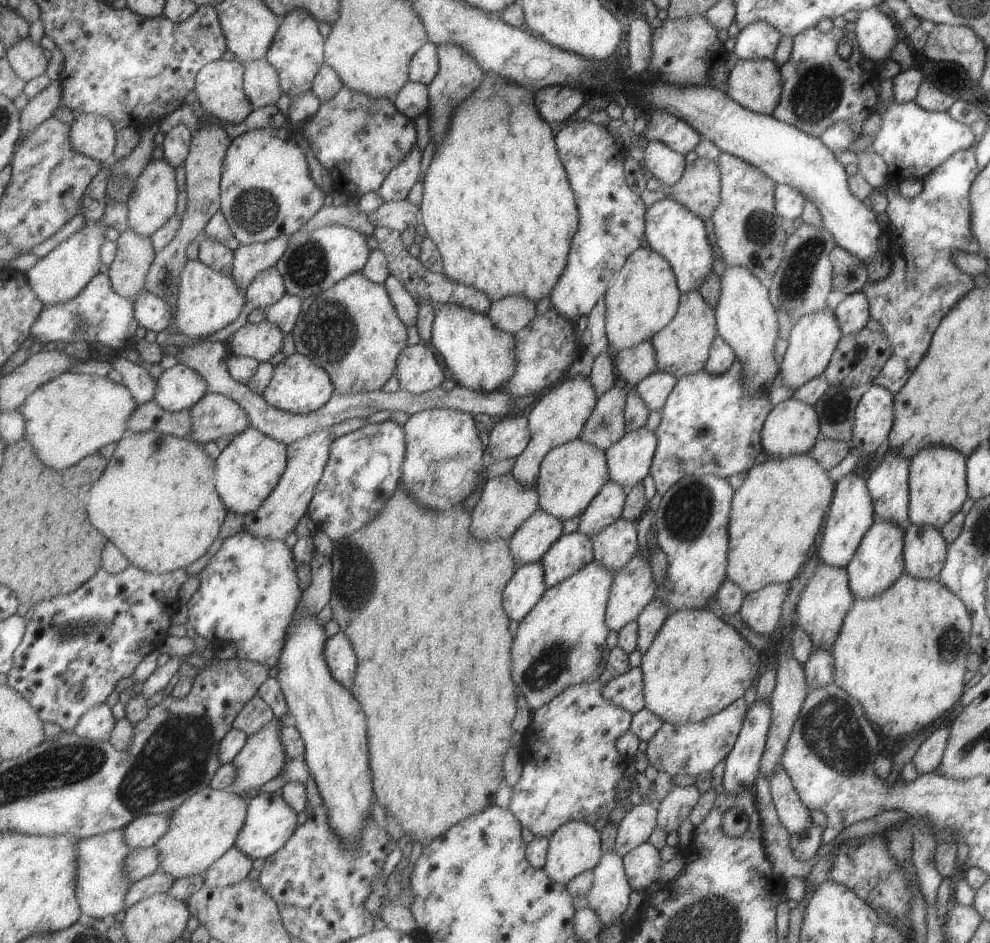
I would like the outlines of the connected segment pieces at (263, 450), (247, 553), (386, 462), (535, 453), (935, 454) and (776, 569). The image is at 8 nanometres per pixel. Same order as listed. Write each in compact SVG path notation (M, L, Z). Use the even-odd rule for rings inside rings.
M251 425L234 436L216 459L215 484L228 512L244 516L257 510L274 490L285 468L286 445L283 442L262 434Z
M243 530L225 538L219 550L198 574L199 588L187 603L191 608L188 626L193 627L195 633L206 641L210 650L216 652L233 643L237 659L273 667L278 662L289 620L302 596L295 570L292 552L281 540L257 538Z
M390 420L379 424L366 423L362 428L334 439L329 444L329 460L306 510L306 515L315 524L315 530L325 533L332 542L338 542L365 526L373 516L377 516L385 498L393 494L397 482L400 482L404 454L405 438L402 426Z
M587 376L563 377L561 383L555 388L550 388L547 394L543 394L535 406L527 415L530 440L525 449L515 458L515 464L511 468L512 478L520 486L534 487L539 472L539 464L545 454L569 440L580 437L587 418L593 411L597 397L595 388L589 383Z
M929 444L917 450L908 466L908 508L909 522L941 529L945 522L960 512L966 494L966 457L949 446Z
M791 454L780 458L767 457L765 462L747 470L740 488L733 492L730 503L728 530L728 554L726 576L741 588L745 595L772 583L790 582L807 562L809 548L821 530L823 518L829 510L834 494L834 481L815 458L807 454Z

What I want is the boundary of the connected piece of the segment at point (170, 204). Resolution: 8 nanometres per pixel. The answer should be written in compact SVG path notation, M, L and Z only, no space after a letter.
M162 158L160 160L151 160L145 172L137 180L137 191L128 203L130 211L130 229L135 230L142 236L153 237L175 216L177 212L177 198L179 198L179 188L177 188L177 174L173 164Z

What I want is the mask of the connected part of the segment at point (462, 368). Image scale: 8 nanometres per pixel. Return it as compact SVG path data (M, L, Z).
M449 302L437 304L433 310L430 346L455 385L478 392L500 390L501 386L507 382L507 378L513 376L513 366L515 366L514 343L514 336L498 330L497 326L493 326L493 322L489 320L487 314L479 314L475 310L461 308L457 304L449 304Z

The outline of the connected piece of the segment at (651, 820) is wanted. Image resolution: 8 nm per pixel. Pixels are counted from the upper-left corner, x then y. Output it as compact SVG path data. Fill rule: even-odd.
M644 798L625 814L617 826L614 852L623 857L629 850L644 844L656 828L655 803Z

